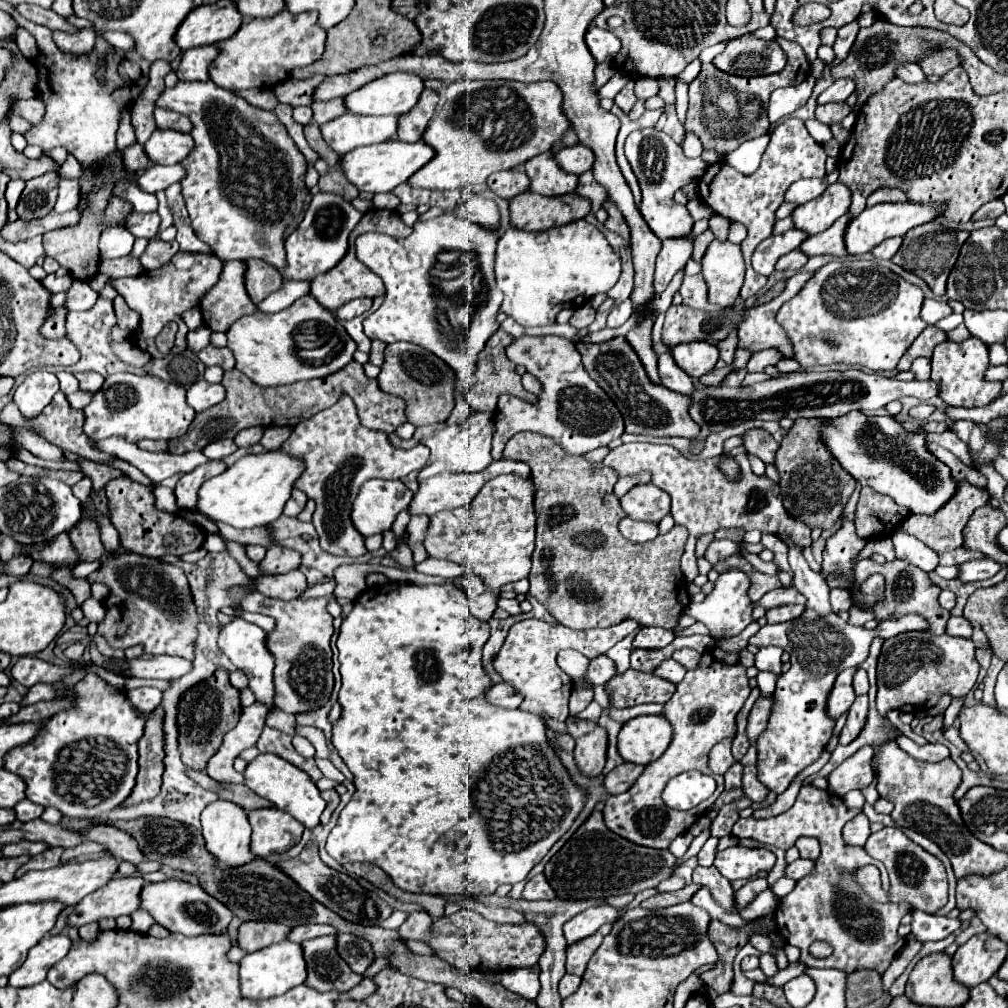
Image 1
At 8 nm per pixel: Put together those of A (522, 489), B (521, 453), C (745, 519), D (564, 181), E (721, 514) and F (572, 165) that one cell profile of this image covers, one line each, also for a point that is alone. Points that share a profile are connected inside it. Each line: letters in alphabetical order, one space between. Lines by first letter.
A
B
C E
D
F

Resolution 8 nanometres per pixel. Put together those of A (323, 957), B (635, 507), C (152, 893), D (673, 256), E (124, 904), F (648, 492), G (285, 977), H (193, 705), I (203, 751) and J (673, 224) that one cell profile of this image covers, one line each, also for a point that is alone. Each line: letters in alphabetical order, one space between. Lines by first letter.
A
B F
C
D
E
G
H I
J

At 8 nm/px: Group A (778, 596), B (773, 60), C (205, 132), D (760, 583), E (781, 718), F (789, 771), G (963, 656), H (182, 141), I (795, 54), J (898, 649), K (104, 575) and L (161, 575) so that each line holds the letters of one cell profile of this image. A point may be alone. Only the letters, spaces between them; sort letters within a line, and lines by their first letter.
A
B
C
D
E F
G J
H
I
K L

